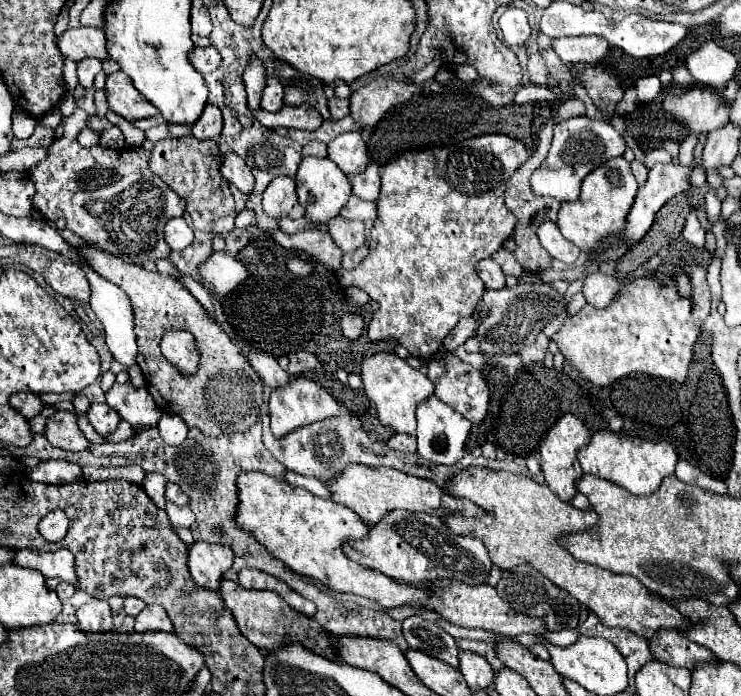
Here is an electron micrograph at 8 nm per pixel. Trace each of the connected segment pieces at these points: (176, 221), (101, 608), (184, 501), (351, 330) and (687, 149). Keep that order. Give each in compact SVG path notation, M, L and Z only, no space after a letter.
M171 218L163 230L165 242L171 250L183 250L193 242L193 230L183 218Z
M91 600L77 610L79 628L85 632L109 632L113 626L107 600Z
M167 482L167 486L165 486L165 496L167 496L167 500L171 500L171 502L177 504L177 506L187 506L187 504L189 504L187 494L185 494L179 486L175 486L173 482Z
M345 314L341 318L341 330L347 338L356 340L360 337L365 326L365 320L361 316L355 316L355 314Z
M689 135L680 145L679 164L690 166L693 163L693 150L698 143L698 139L694 135Z

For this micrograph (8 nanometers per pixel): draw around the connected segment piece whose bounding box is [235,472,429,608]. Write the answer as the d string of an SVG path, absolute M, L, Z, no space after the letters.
M239 472L237 490L237 526L249 532L261 546L265 546L275 558L283 560L295 572L317 578L331 590L367 596L383 608L417 608L429 596L423 588L397 584L385 574L369 570L343 554L341 544L347 542L347 538L363 538L367 534L367 526L347 506L319 498L305 488L291 486L285 480L271 478L263 472Z

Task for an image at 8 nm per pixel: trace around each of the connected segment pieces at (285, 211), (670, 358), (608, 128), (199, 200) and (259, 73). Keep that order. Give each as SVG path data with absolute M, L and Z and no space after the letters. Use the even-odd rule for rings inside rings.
M279 176L271 180L271 184L263 192L263 212L273 220L303 216L303 206L299 206L297 202L293 178Z
M683 262L681 264L681 270L685 270L685 274L689 274L691 276L691 286L693 286L693 294L691 294L691 298L683 298L681 294L679 294L679 290L677 290L677 284L675 284L675 280L671 278L667 284L661 284L661 282L657 282L653 276L633 276L633 278L629 278L629 280L625 280L623 282L623 288L619 290L619 294L615 296L615 300L611 302L611 306L607 306L607 308L603 308L603 310L599 310L599 308L593 308L593 306L583 306L577 314L573 314L573 316L567 316L565 318L565 324L561 326L561 330L553 336L553 340L557 342L557 346L559 346L559 350L561 350L561 354L587 378L587 380L591 380L595 386L609 386L609 384L613 384L615 380L619 380L619 378L623 378L623 376L627 376L627 374L631 374L631 372L643 372L643 374L651 374L651 376L659 376L659 378L665 378L665 380L675 380L675 382L683 382L685 378L687 378L687 370L689 370L689 362L691 362L691 356L693 356L693 346L695 346L695 340L697 340L697 336L699 336L699 332L701 332L701 327L703 326L705 318L707 318L707 314L709 314L711 308L712 296L710 292L710 287L705 280L705 268L703 266L699 266L699 264L695 264L695 262ZM689 338L693 338L693 346L689 346L689 348L683 348L683 342L685 340L689 340Z
M587 116L561 120L553 126L551 150L543 166L539 166L531 174L531 190L537 196L551 196L551 198L557 198L559 202L577 200L583 178L591 170L601 166L601 162L617 158L623 152L625 152L625 140L619 136L619 132L609 122L591 120Z
M193 136L185 138L169 138L159 140L151 150L149 168L153 174L163 178L187 204L187 212L191 214L193 226L209 232L209 234L227 234L235 228L235 202L229 190L229 182L219 174L221 152L211 140L197 140Z
M253 58L249 68L243 72L243 84L247 92L247 108L259 110L259 100L265 86L265 68L257 58Z

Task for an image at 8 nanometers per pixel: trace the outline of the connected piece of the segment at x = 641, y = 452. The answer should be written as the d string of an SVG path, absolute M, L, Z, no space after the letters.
M609 430L595 432L587 446L579 450L579 462L585 474L595 474L599 478L607 478L631 494L651 494L659 488L661 480L675 472L677 452L669 442L649 442L635 436L621 436Z

